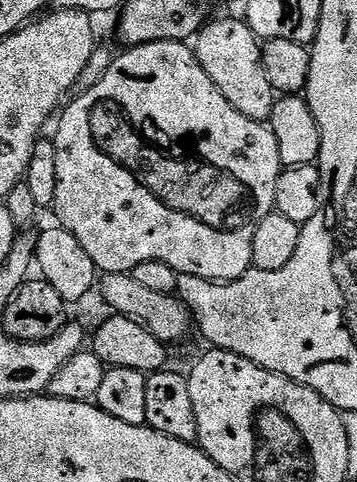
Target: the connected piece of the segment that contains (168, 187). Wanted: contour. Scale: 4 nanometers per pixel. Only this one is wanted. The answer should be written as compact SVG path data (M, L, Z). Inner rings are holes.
M160 41L139 47L126 47L123 52L123 55L115 54L109 67L101 72L102 76L83 95L75 94L65 104L66 112L64 107L57 116L58 132L52 135L56 149L56 197L52 214L58 218L55 219L57 226L72 233L72 237L80 241L84 253L92 257L95 268L108 275L129 273L143 261L164 261L164 265L168 265L179 275L215 281L239 279L245 271L251 270L254 262L252 241L256 237L256 229L260 229L260 221L264 221L264 217L274 211L276 181L284 170L280 161L280 149L276 149L276 137L266 123L252 121L252 117L244 117L240 109L232 109L228 97L224 97L224 93L216 89L212 77L204 73L200 61L194 55L193 46L185 42Z

